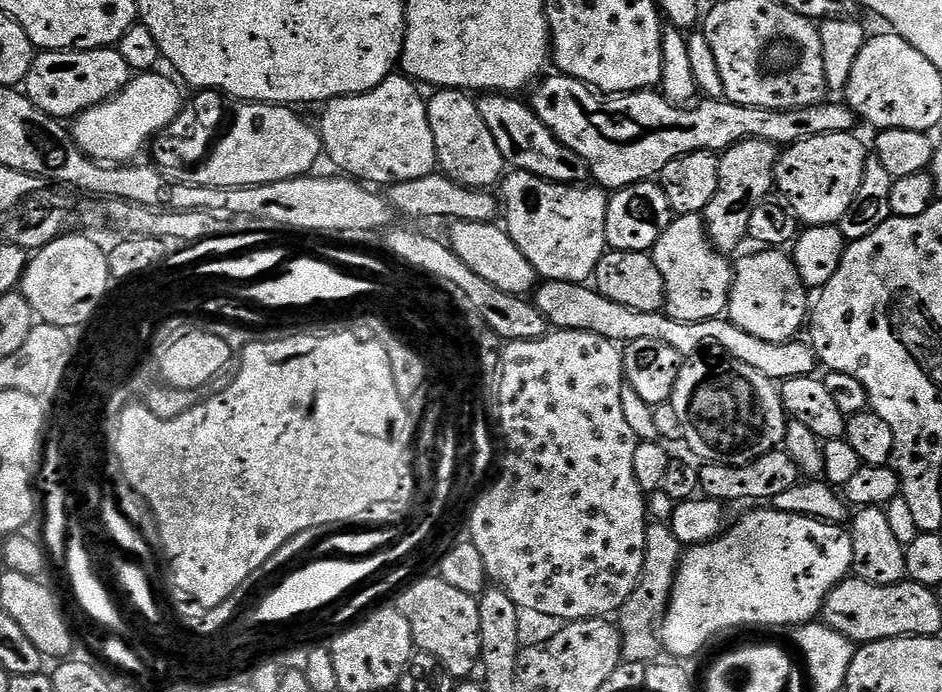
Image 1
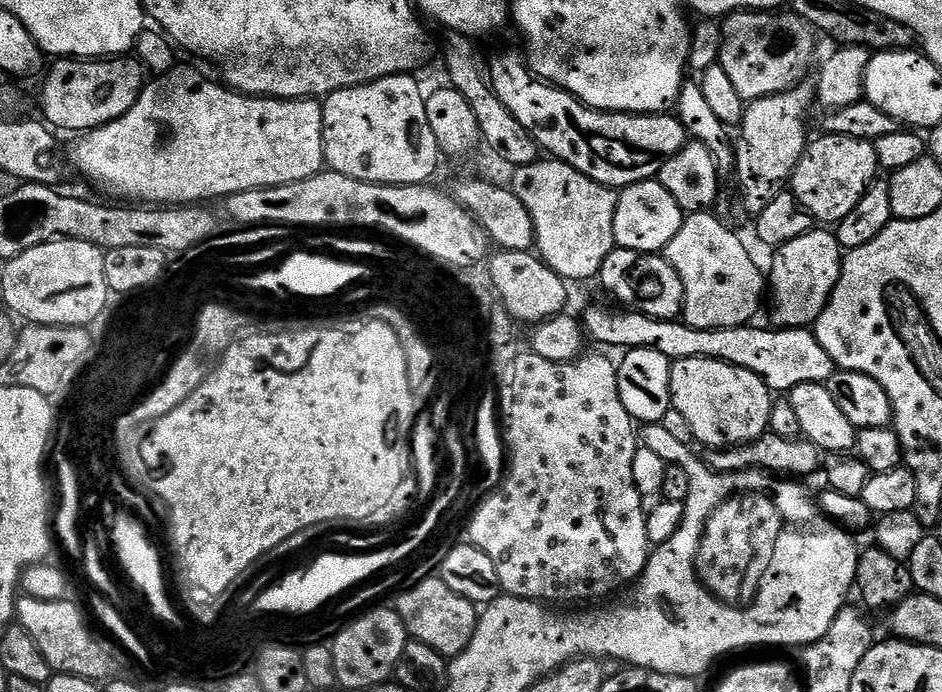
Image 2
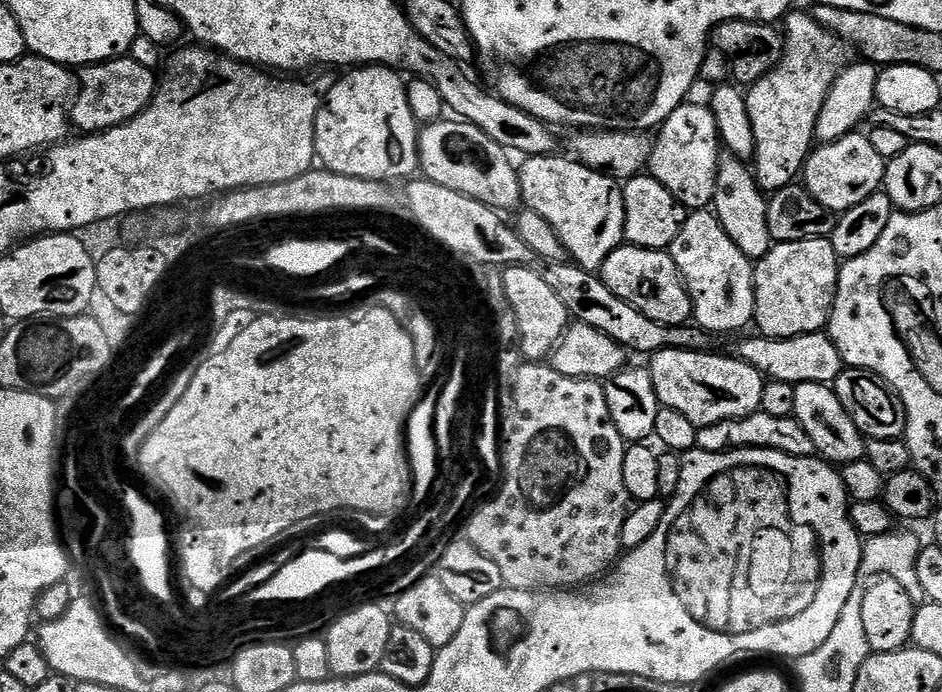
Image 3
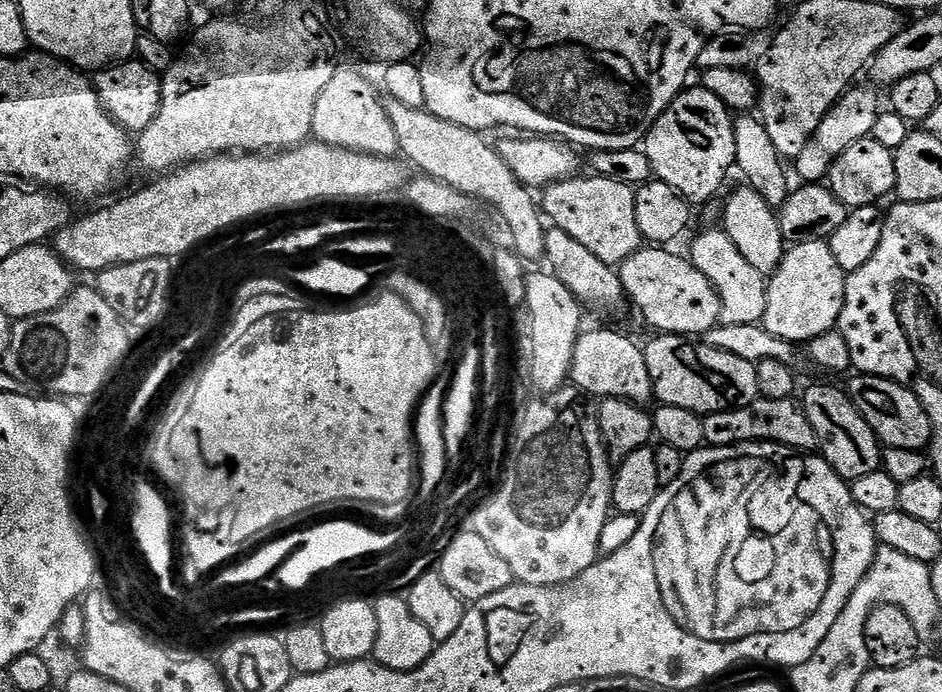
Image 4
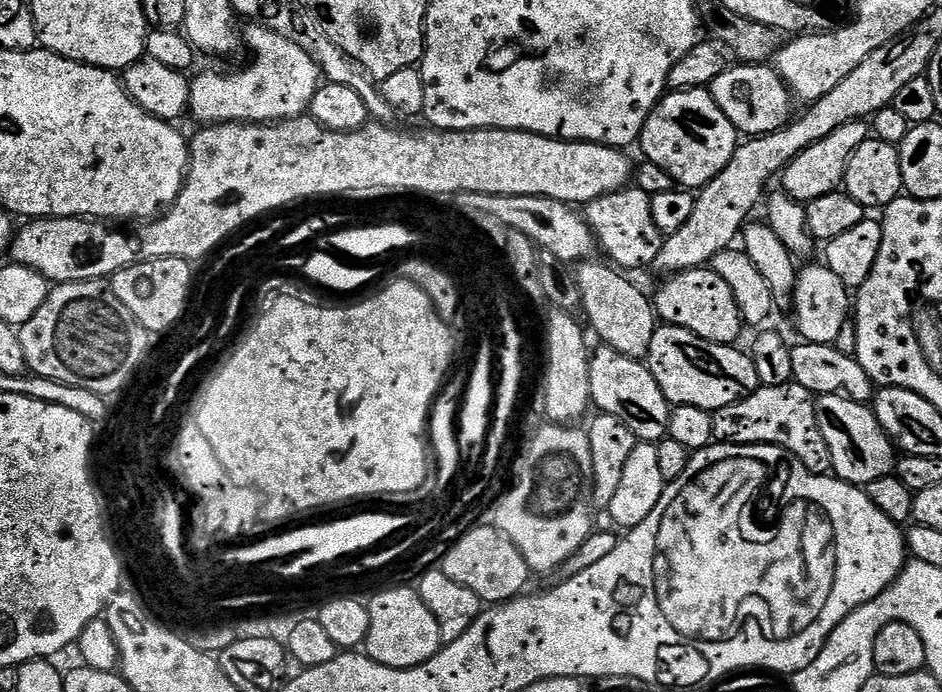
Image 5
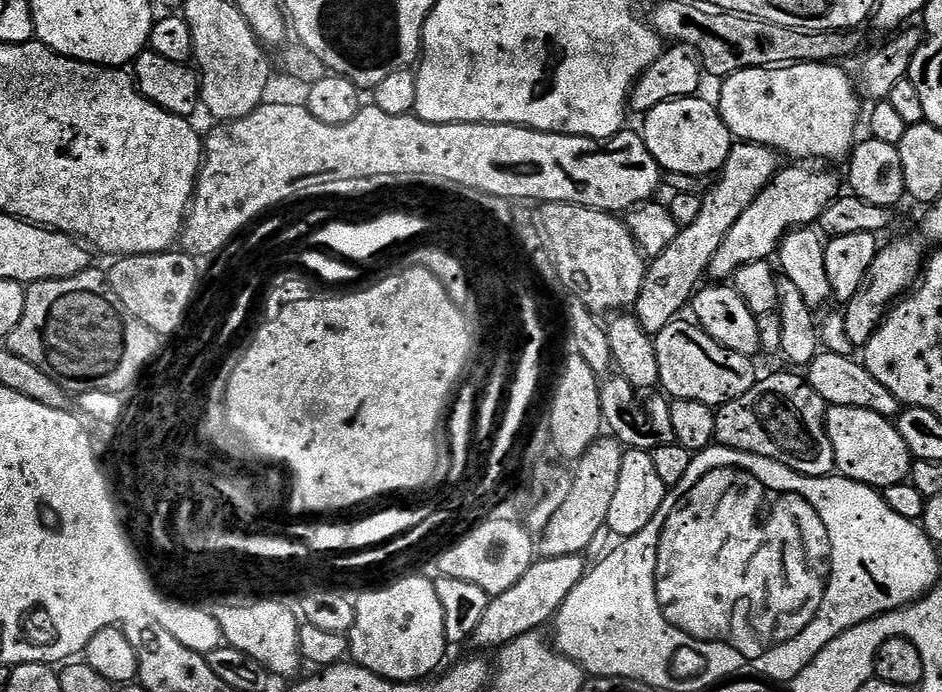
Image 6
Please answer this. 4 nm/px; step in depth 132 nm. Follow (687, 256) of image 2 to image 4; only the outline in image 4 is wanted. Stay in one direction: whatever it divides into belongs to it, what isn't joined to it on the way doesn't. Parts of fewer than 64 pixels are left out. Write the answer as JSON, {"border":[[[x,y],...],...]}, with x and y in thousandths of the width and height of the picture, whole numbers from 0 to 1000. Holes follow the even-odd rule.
{"border":[[[760,329],[760,332],[752,332],[745,337],[736,350],[730,370],[738,387],[759,413],[759,419],[764,428],[765,467],[771,470],[796,470],[810,464],[812,445],[815,441],[815,413],[810,395],[801,390],[800,384],[796,383],[796,379],[788,371],[788,367],[785,367],[783,358],[775,350],[768,331]]]}

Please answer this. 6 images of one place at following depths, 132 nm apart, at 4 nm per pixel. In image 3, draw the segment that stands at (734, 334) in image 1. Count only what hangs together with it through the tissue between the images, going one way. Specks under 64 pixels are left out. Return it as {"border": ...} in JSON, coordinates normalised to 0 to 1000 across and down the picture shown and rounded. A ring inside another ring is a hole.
{"border":[[[874,478],[857,480],[833,491],[825,491],[823,486],[801,484],[787,494],[783,514],[815,549],[843,556],[856,552],[882,556],[898,530],[890,500],[885,500],[885,494]]]}

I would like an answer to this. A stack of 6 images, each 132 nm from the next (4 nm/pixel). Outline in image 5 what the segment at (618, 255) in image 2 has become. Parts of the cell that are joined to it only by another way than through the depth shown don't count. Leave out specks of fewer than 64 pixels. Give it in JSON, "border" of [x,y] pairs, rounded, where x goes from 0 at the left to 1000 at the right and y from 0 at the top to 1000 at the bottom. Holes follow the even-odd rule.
{"border":[[[748,384],[719,393],[706,405],[709,406],[694,426],[697,458],[706,470],[732,477],[749,494],[775,499],[782,496],[781,490],[786,486],[786,474],[788,475],[788,458],[775,413],[771,413],[771,402]]]}

